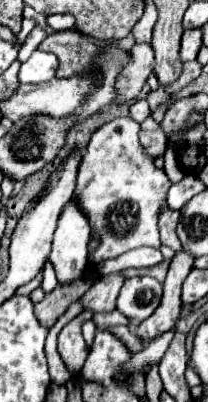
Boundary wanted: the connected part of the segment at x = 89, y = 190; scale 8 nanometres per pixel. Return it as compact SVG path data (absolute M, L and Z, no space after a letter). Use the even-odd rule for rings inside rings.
M118 117L100 127L92 135L78 167L72 201L88 215L90 237L100 241L96 249L88 251L88 263L92 265L118 257L136 247L160 247L158 213L166 207L166 193L172 183L146 155L138 135L135 135L135 124L137 122L130 117ZM108 135L114 135L114 141L110 137L108 143Z

